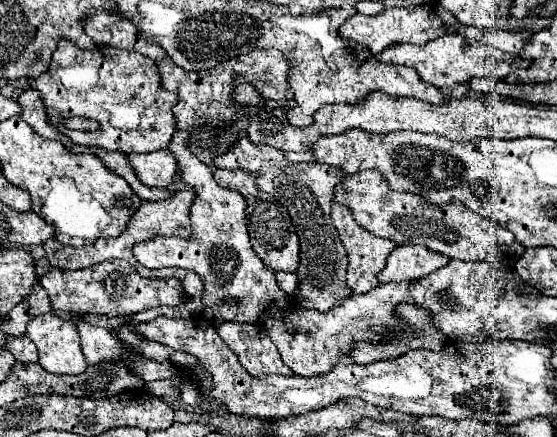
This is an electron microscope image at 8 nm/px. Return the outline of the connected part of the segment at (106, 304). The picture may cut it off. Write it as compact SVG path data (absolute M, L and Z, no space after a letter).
M125 260L101 262L83 270L69 270L69 272L53 268L41 276L39 284L45 288L51 302L51 310L55 314L73 312L73 316L83 314L127 316L155 306L179 306L189 300L177 278L163 278L163 280L141 278L137 270L133 270L133 266Z

